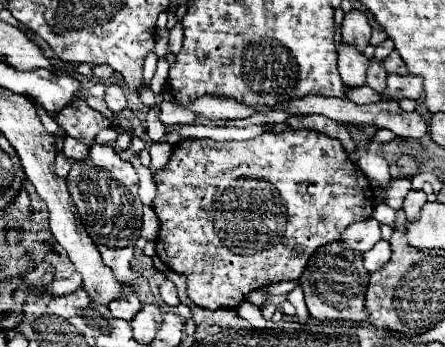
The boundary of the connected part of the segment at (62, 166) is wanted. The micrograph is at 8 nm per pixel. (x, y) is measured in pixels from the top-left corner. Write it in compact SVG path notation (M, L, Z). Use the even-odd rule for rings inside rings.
M58 139L58 155L56 155L56 173L58 173L60 177L66 177L66 175L68 175L68 171L72 169L72 165L74 165L74 161L72 161L72 159L66 159L66 157L62 155L62 139Z

